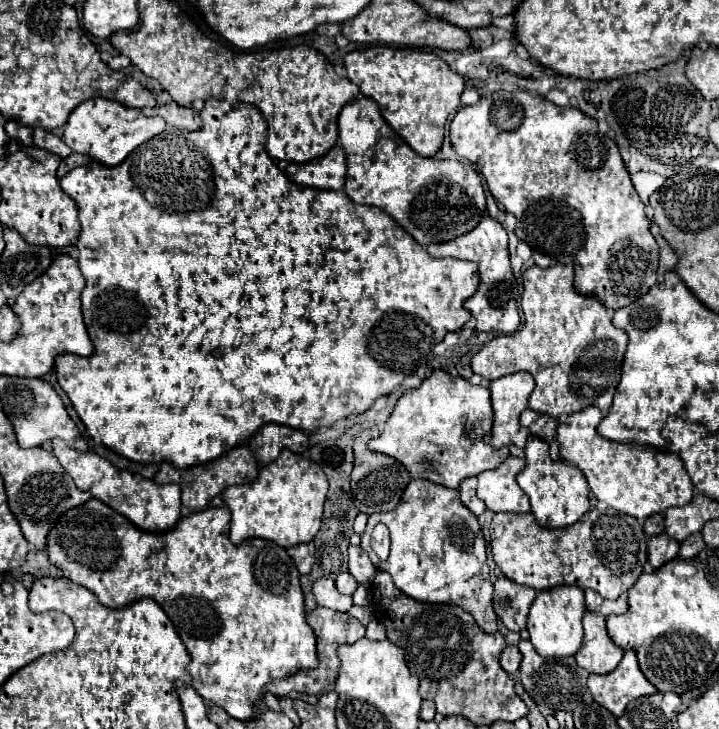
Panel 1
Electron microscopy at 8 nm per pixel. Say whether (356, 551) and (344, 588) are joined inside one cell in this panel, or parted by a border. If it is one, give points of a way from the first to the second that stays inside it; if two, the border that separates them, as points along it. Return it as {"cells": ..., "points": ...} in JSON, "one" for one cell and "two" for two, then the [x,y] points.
{"cells":"two","points":[[348,571],[349,574],[351,574],[351,576],[353,576],[353,578],[357,580],[357,582],[360,585]]}

